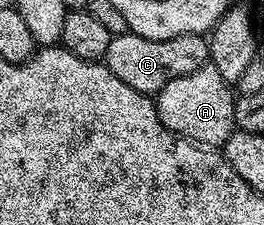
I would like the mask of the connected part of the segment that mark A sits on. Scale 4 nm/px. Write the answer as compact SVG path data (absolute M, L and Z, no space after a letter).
M211 61L194 69L194 73L186 73L186 77L174 77L174 81L170 81L170 85L166 85L155 95L154 102L158 117L166 129L170 129L173 135L181 139L188 139L191 143L202 147L223 148L224 143L232 136L236 127L236 99L233 88L226 81L222 81L222 73L218 73L218 69L214 69Z

